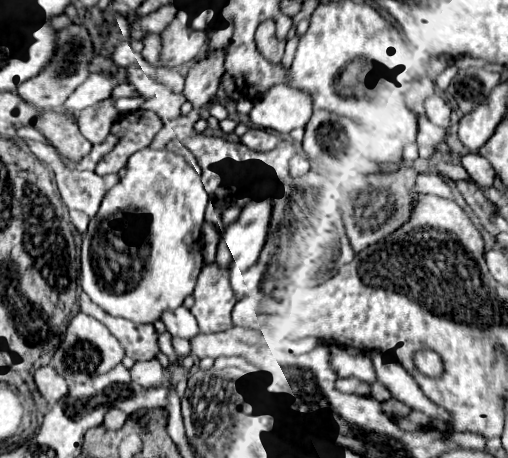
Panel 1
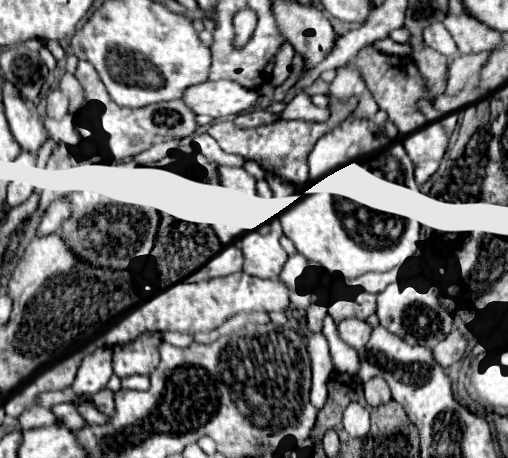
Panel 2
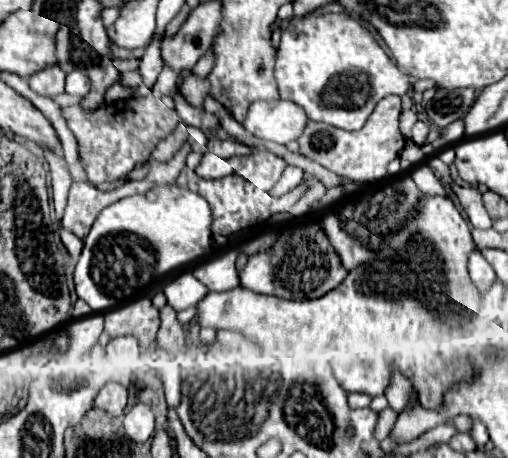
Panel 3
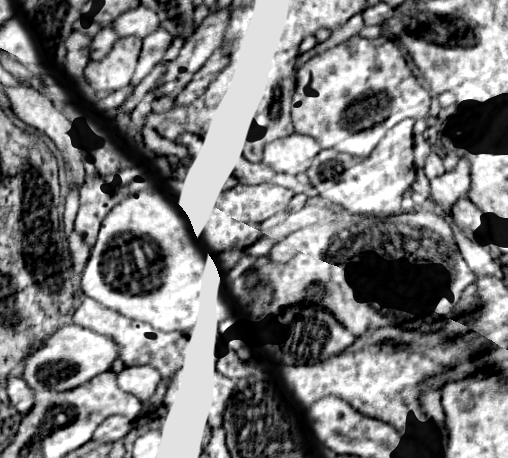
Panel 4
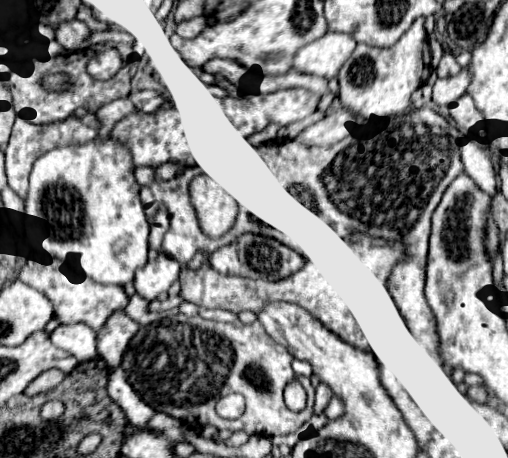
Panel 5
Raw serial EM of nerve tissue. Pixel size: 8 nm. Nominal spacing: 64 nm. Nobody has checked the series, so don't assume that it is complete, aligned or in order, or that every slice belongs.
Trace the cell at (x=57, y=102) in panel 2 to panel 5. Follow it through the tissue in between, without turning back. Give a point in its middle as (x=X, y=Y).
(x=448, y=66)

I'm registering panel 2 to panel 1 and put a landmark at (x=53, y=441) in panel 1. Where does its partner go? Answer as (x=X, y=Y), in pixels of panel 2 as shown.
(x=433, y=409)

